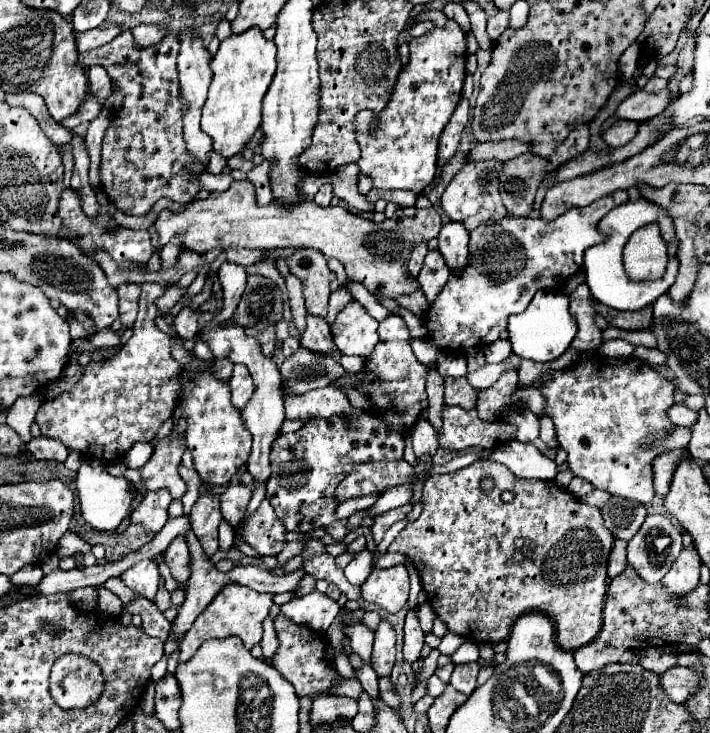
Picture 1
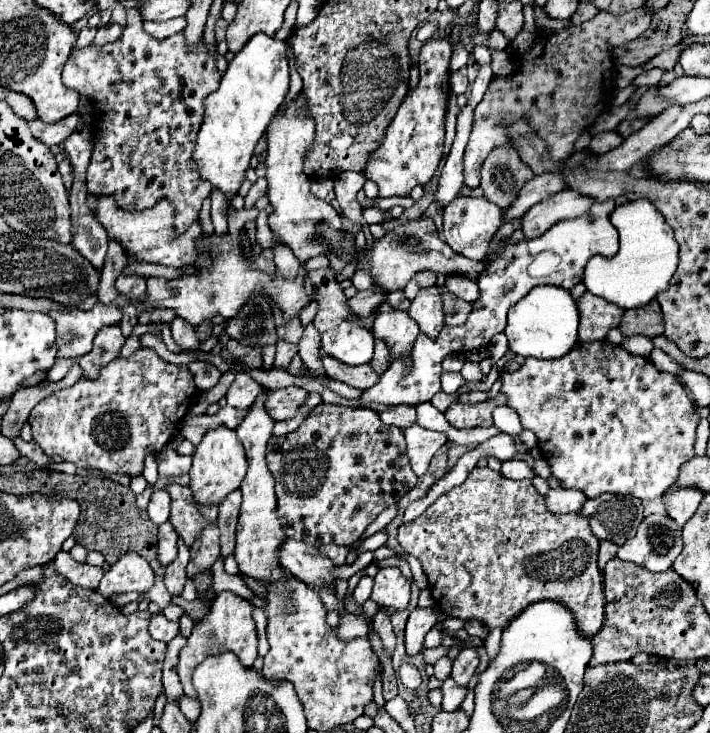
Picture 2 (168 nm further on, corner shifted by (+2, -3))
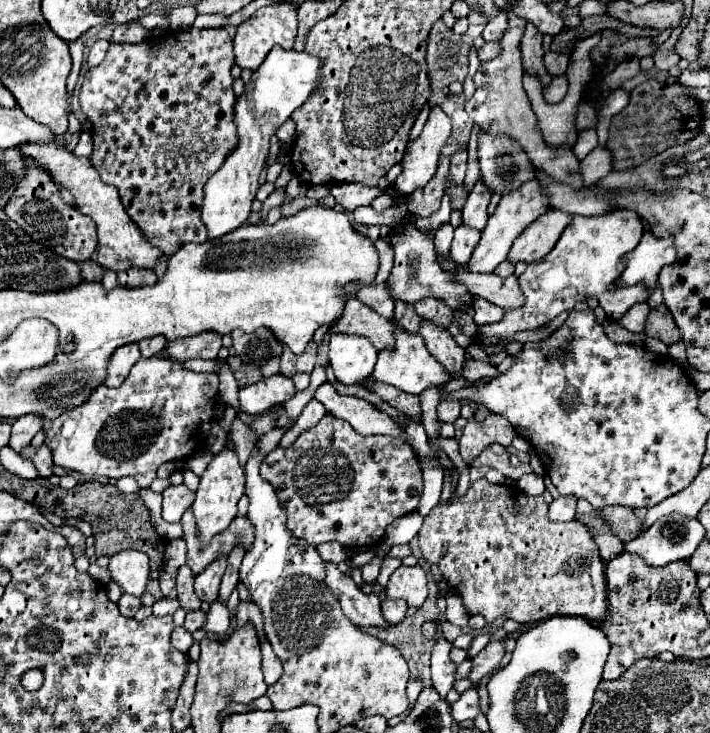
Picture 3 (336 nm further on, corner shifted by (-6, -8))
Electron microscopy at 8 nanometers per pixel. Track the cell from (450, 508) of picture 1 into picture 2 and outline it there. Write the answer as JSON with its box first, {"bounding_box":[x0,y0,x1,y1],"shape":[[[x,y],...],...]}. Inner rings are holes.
{"bounding_box":[398,468,604,638],"shape":[[[474,468],[464,484],[442,494],[416,520],[402,524],[398,542],[404,552],[414,554],[426,576],[436,608],[446,616],[460,620],[478,620],[488,630],[504,628],[526,606],[540,600],[564,604],[578,626],[578,632],[592,638],[604,622],[604,588],[598,570],[600,540],[592,534],[582,514],[552,514],[546,510],[546,498],[538,494],[532,480],[508,480],[500,472]]]}

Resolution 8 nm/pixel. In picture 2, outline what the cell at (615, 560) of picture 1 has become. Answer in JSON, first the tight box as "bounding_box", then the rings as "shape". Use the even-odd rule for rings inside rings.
{"bounding_box":[598,542,618,570],"shape":[[[600,542],[600,556],[598,556],[600,570],[604,570],[606,562],[616,556],[616,550],[618,550],[618,546],[614,542]]]}

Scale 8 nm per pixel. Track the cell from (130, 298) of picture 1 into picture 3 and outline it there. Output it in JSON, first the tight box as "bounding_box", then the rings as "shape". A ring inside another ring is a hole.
{"bounding_box":[118,267,156,287],"shape":[[[132,267],[128,271],[118,273],[118,283],[124,287],[142,287],[142,285],[154,285],[156,283],[156,273],[154,269],[138,269]]]}

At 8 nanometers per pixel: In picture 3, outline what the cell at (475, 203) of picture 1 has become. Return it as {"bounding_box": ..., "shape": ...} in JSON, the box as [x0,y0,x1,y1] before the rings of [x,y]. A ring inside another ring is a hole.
{"bounding_box":[450,225,480,265],"shape":[[[460,225],[454,233],[454,241],[452,241],[452,249],[450,249],[452,261],[456,265],[464,265],[470,259],[478,241],[480,241],[480,231],[476,231],[468,225]]]}

